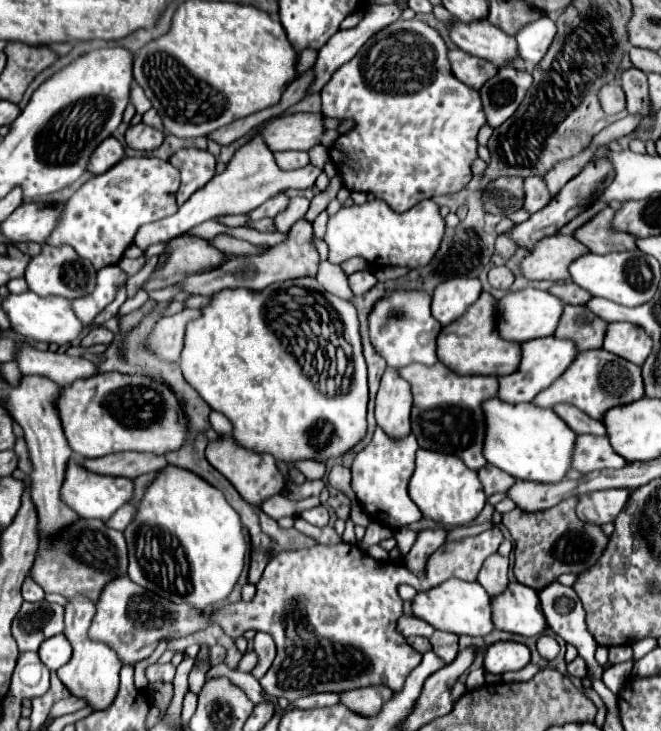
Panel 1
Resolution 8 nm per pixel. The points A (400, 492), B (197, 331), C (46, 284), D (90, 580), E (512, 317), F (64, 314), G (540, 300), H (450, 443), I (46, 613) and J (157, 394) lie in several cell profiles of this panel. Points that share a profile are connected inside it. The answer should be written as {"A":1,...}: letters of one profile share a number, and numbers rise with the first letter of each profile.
{"A":1,"B":2,"C":3,"D":4,"E":5,"F":6,"G":5,"H":7,"I":8,"J":9}

